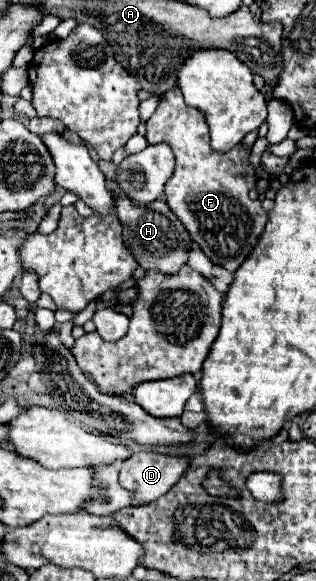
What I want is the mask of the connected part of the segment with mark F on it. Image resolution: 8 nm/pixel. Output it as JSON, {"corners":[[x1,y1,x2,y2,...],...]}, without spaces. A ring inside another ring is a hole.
{"corners":[[179,88,165,92,155,114,147,120,147,132,149,144,167,142,177,158,175,172,165,184,169,208,213,264,235,272,257,246,267,224,267,212,261,208,255,192,257,172,249,162,251,148,239,144,231,152,213,152,205,116,183,102]]}

